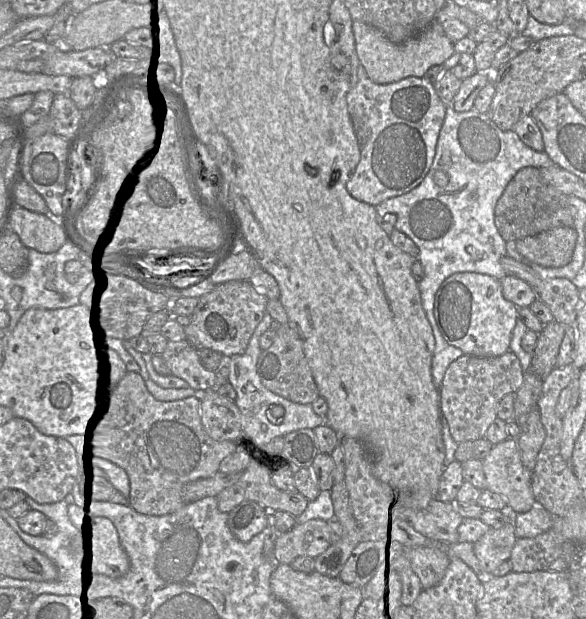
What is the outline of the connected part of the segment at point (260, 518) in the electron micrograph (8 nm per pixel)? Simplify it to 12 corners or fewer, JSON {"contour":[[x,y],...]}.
{"contour":[[245,499],[228,514],[236,539],[250,541],[270,523],[270,513]]}

